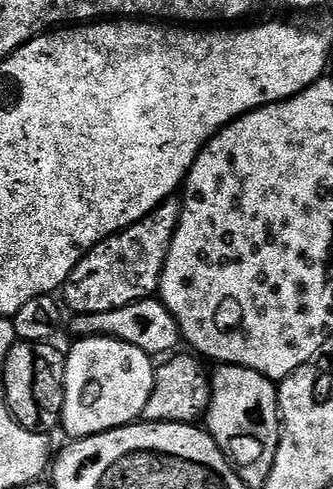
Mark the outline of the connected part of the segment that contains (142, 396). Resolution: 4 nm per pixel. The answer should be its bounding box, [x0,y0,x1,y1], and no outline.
[60,335,157,439]

